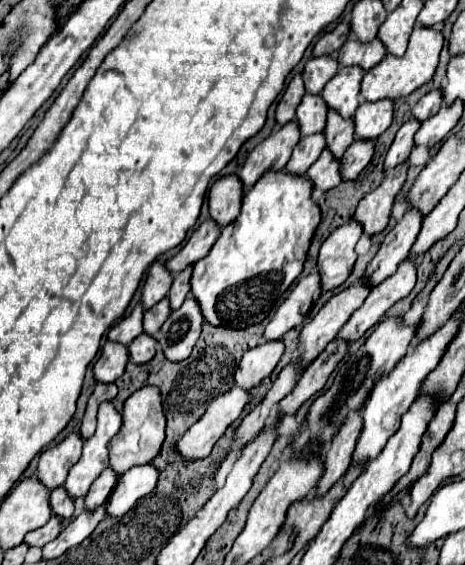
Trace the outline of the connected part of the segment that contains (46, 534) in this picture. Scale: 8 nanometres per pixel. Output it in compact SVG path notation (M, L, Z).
M53 516L45 526L29 532L23 542L25 542L27 546L45 546L47 542L51 542L51 540L61 532L61 528L63 528L63 522Z

